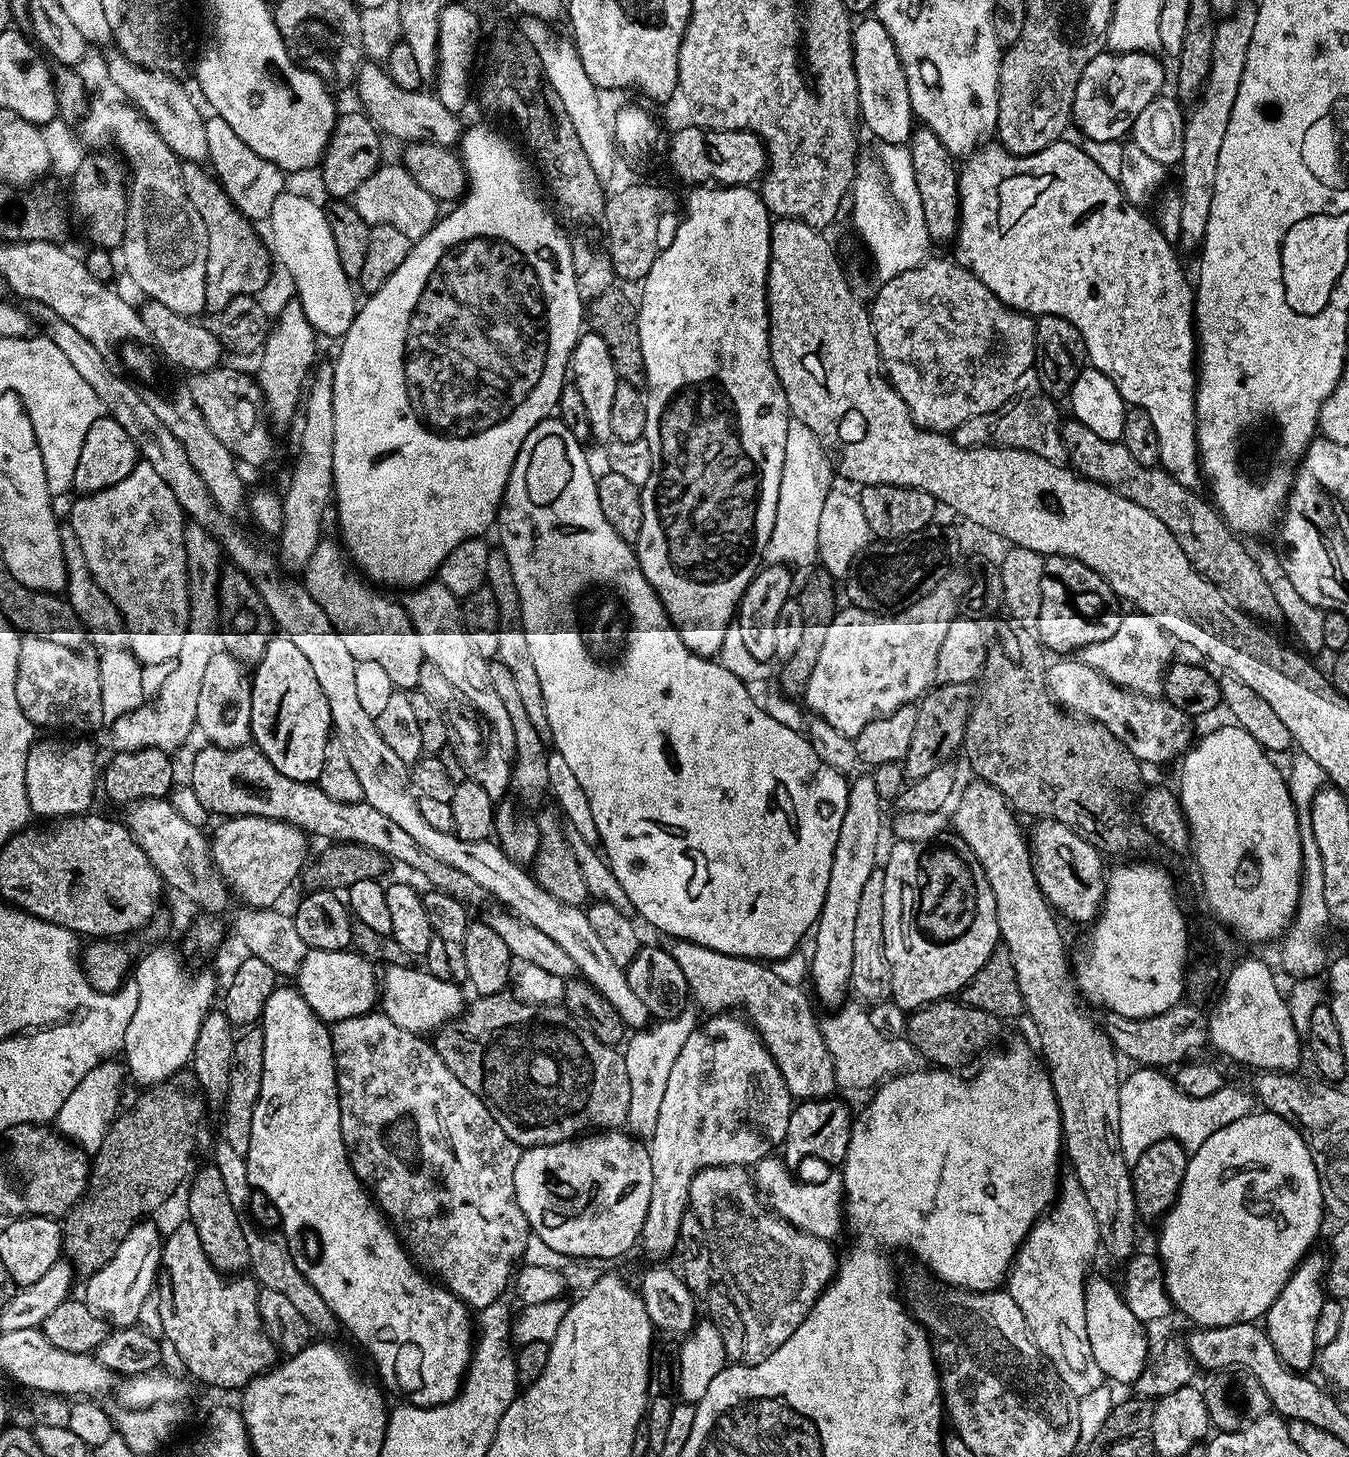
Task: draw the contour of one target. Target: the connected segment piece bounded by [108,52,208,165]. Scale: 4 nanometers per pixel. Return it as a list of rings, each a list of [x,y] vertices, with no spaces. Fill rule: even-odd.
[[[114,52],[108,60],[108,76],[125,95],[123,97],[140,110],[181,161],[203,165],[208,160],[205,117],[200,114],[191,96],[173,75],[139,67],[119,52]]]

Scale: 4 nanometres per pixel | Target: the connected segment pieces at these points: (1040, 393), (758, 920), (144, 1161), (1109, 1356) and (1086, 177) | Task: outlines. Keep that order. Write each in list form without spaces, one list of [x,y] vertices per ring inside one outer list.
[[[1035,367],[1026,370],[1016,383],[1016,393],[996,412],[982,414],[962,422],[954,433],[954,443],[962,448],[986,448],[995,446],[1017,452],[1038,454],[1041,460],[1049,460],[1057,466],[1068,460],[1068,449],[1062,435],[1062,415],[1056,409],[1057,401],[1046,395],[1036,376]]]
[[[556,419],[543,420],[541,424],[534,426],[534,430],[530,430],[530,434],[526,434],[526,442],[522,442],[522,450],[515,452],[516,461],[510,470],[510,478],[504,491],[502,507],[498,513],[498,529],[500,528],[501,540],[499,540],[499,543],[510,558],[510,570],[514,570],[514,582],[518,586],[518,594],[520,595],[520,622],[524,626],[526,642],[530,646],[530,658],[534,658],[534,666],[538,670],[538,682],[542,682],[542,698],[546,702],[546,718],[552,731],[551,743],[556,743],[553,744],[555,751],[560,752],[562,758],[566,758],[570,770],[574,770],[575,776],[578,777],[582,790],[586,790],[586,798],[590,798],[590,810],[594,814],[594,826],[600,835],[599,843],[604,844],[602,855],[607,860],[608,869],[614,874],[614,878],[618,878],[622,890],[626,890],[626,898],[631,911],[641,921],[644,919],[650,927],[665,932],[668,938],[688,940],[691,943],[708,947],[710,950],[720,951],[722,954],[742,956],[748,960],[761,962],[784,960],[799,946],[800,939],[804,935],[807,937],[813,931],[814,925],[820,916],[823,900],[826,898],[827,882],[830,881],[831,859],[834,858],[835,842],[838,841],[842,816],[846,811],[849,781],[846,779],[845,773],[833,772],[830,766],[826,766],[822,762],[822,758],[818,758],[818,754],[814,754],[814,746],[810,746],[807,735],[803,731],[795,732],[790,725],[783,724],[776,716],[768,716],[766,709],[759,708],[759,702],[752,701],[752,696],[748,693],[751,692],[749,691],[749,685],[743,682],[740,683],[733,676],[729,676],[728,672],[715,659],[694,654],[684,645],[678,629],[669,626],[668,616],[664,612],[658,594],[646,582],[646,578],[640,569],[640,563],[636,560],[633,545],[626,543],[614,530],[614,526],[610,526],[610,522],[606,522],[606,514],[602,514],[602,502],[598,502],[597,477],[594,472],[592,476],[592,468],[588,465],[587,458],[584,457],[583,446],[576,441],[575,434],[562,421]]]
[[[181,1070],[161,1084],[151,1085],[141,1092],[144,1093],[137,1098],[136,1105],[129,1112],[121,1111],[112,1121],[101,1148],[94,1153],[88,1191],[79,1204],[63,1217],[62,1252],[77,1273],[91,1274],[106,1266],[137,1221],[151,1217],[152,1211],[166,1201],[176,1184],[187,1181],[193,1171],[192,1151],[196,1148],[196,1131],[204,1120],[206,1109],[198,1078],[190,1070]]]
[[[1100,1276],[1087,1277],[1084,1285],[1084,1305],[1094,1360],[1109,1381],[1117,1380],[1120,1384],[1132,1386],[1142,1374],[1150,1357],[1148,1336],[1144,1333],[1145,1325],[1124,1301],[1121,1289],[1117,1285],[1115,1288],[1110,1281],[1103,1280]]]
[[[988,142],[983,146],[977,148],[971,155],[967,157],[959,165],[958,175],[960,177],[960,228],[956,231],[956,239],[954,241],[954,247],[956,247],[956,253],[954,253],[954,259],[957,264],[961,264],[966,270],[970,270],[975,274],[978,279],[986,285],[987,288],[999,298],[1001,302],[1006,305],[1007,308],[1015,308],[1018,312],[1026,312],[1033,318],[1039,318],[1042,316],[1061,316],[1066,318],[1066,322],[1070,322],[1075,328],[1082,334],[1084,339],[1084,351],[1086,353],[1086,360],[1091,367],[1098,369],[1102,374],[1106,374],[1113,382],[1114,386],[1118,390],[1118,394],[1122,394],[1125,405],[1133,408],[1141,408],[1146,414],[1150,414],[1150,422],[1154,422],[1154,430],[1158,430],[1158,442],[1160,443],[1160,463],[1159,467],[1163,468],[1165,472],[1170,473],[1172,477],[1179,482],[1182,486],[1186,486],[1190,489],[1197,487],[1196,483],[1202,480],[1202,469],[1198,459],[1198,445],[1196,443],[1196,385],[1198,383],[1198,341],[1196,339],[1196,326],[1194,323],[1194,288],[1188,285],[1188,280],[1184,277],[1184,268],[1180,265],[1180,260],[1176,257],[1176,252],[1172,249],[1172,244],[1167,235],[1157,225],[1142,212],[1135,204],[1131,204],[1128,199],[1125,198],[1123,190],[1120,188],[1119,183],[1115,180],[1111,180],[1109,175],[1105,173],[1097,165],[1097,163],[1088,160],[1085,157],[1084,149],[1079,143],[1077,144],[1064,144],[1065,142],[1057,142],[1046,146],[1041,152],[1035,152],[1029,156],[1016,156],[1013,152],[1008,152],[1005,148],[1001,148],[999,143]]]

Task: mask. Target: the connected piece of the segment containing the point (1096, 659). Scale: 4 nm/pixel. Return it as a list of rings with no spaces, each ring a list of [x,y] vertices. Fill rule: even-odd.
[[[1135,610],[1129,612],[1129,616],[1128,613],[1121,615],[1118,630],[1114,630],[1112,637],[1106,638],[1106,642],[1094,642],[1090,646],[1079,649],[1078,659],[1086,666],[1101,672],[1104,677],[1120,688],[1126,688],[1130,692],[1143,692],[1146,696],[1159,697],[1164,686],[1166,669],[1173,659],[1171,658],[1173,641],[1168,633],[1160,629],[1158,622],[1154,622],[1154,618],[1150,618],[1145,612]]]

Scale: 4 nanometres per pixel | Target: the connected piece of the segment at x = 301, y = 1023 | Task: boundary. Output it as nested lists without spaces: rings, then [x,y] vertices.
[[[278,986],[272,991],[270,998],[266,998],[262,1027],[264,1030],[264,1073],[262,1074],[260,1100],[254,1106],[254,1118],[250,1130],[250,1150],[246,1157],[248,1181],[259,1195],[261,1192],[276,1207],[276,1212],[280,1215],[281,1222],[284,1223],[285,1233],[283,1232],[283,1235],[285,1237],[292,1238],[295,1232],[308,1231],[313,1232],[320,1239],[320,1257],[317,1258],[316,1264],[306,1268],[308,1281],[312,1283],[314,1290],[318,1290],[318,1294],[322,1294],[322,1302],[326,1302],[326,1306],[330,1306],[339,1327],[345,1328],[368,1351],[368,1356],[372,1359],[377,1374],[380,1375],[381,1381],[379,1380],[379,1383],[389,1393],[391,1393],[390,1391],[401,1392],[404,1395],[401,1397],[416,1408],[433,1408],[439,1404],[450,1402],[460,1393],[460,1385],[464,1383],[464,1377],[468,1375],[468,1363],[471,1362],[474,1351],[474,1316],[468,1305],[459,1296],[448,1291],[439,1283],[433,1282],[417,1267],[411,1255],[406,1251],[399,1235],[394,1231],[384,1213],[380,1211],[376,1201],[372,1199],[368,1189],[361,1184],[360,1179],[354,1174],[352,1164],[348,1161],[348,1151],[344,1145],[342,1130],[340,1129],[340,1099],[336,1089],[336,1059],[332,1053],[332,1033],[329,1025],[312,1013],[310,1006],[306,1006],[306,1002],[295,987]]]

